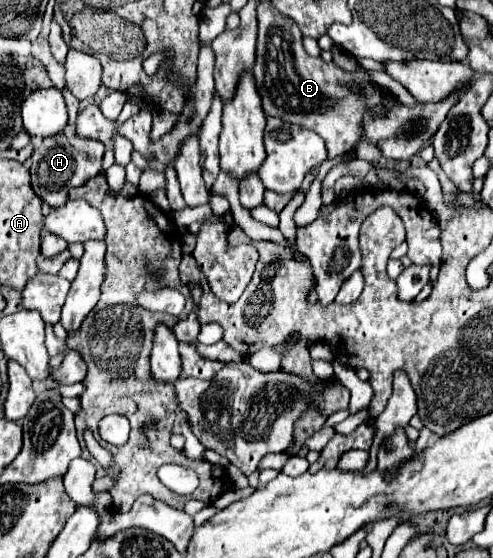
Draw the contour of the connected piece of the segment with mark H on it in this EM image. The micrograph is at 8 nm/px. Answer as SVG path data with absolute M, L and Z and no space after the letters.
M64 133L52 135L52 137L44 137L40 147L34 149L32 153L32 167L30 167L30 175L32 175L32 189L34 193L48 203L52 209L62 207L68 201L68 191L74 185L86 183L90 177L96 177L102 169L102 157L104 157L104 143L100 141L90 141L84 137L66 137Z

